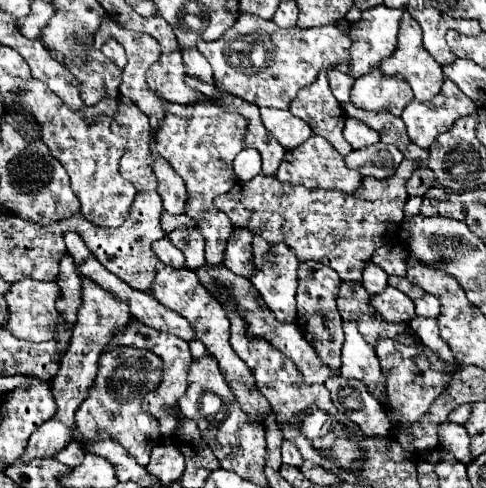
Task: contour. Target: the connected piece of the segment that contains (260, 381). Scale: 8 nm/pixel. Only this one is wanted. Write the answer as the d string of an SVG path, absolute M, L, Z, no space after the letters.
M224 302L222 304L226 310L226 316L230 320L230 346L234 348L234 352L248 364L248 368L252 370L254 378L256 378L256 386L258 390L262 390L262 394L266 396L266 400L270 402L274 414L276 414L276 422L280 426L280 430L284 430L284 438L294 442L300 450L300 454L304 456L304 460L312 460L320 466L326 468L326 452L316 450L312 446L312 442L304 436L304 432L298 428L300 426L300 418L296 414L296 410L324 410L326 414L336 414L332 402L330 402L330 392L322 386L322 384L314 384L314 386L306 386L302 382L302 374L300 370L294 366L294 362L290 362L288 356L284 356L280 350L276 350L274 346L270 346L264 338L252 338L246 334L246 322L244 318L236 312L236 304L234 302Z

